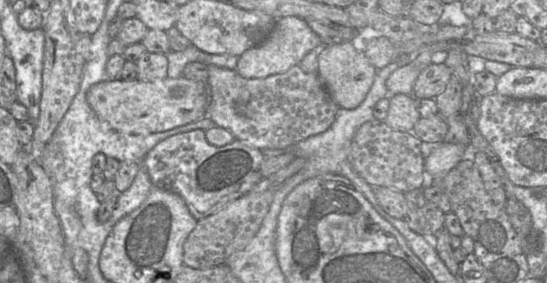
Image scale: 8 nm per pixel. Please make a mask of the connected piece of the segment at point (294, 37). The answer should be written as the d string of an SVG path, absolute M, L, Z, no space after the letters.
M296 16L278 18L275 27L263 42L238 57L235 70L242 77L250 79L284 73L299 65L308 53L319 50L322 46L320 37L309 27L306 20Z

